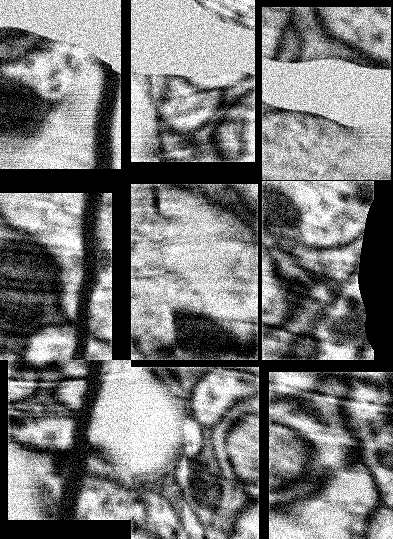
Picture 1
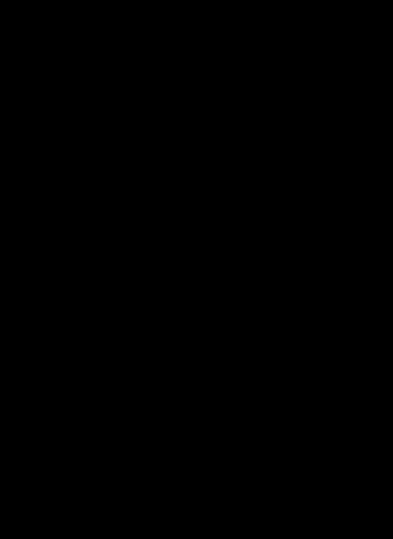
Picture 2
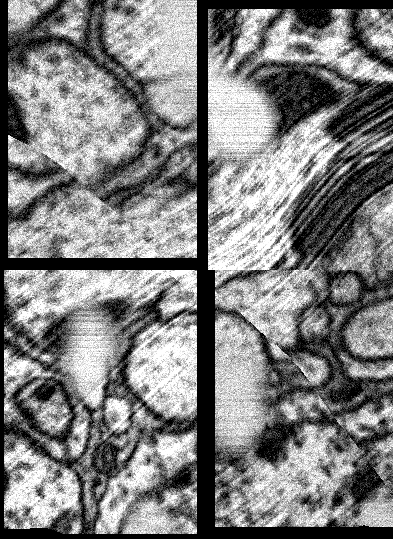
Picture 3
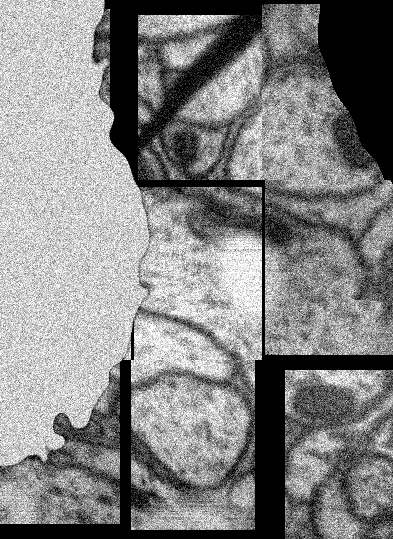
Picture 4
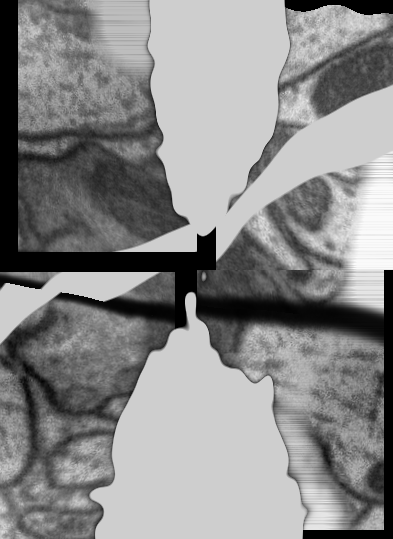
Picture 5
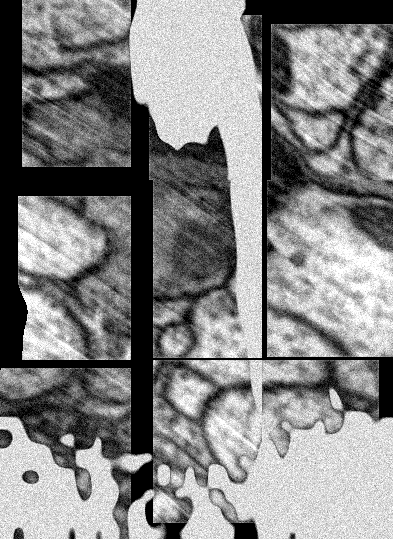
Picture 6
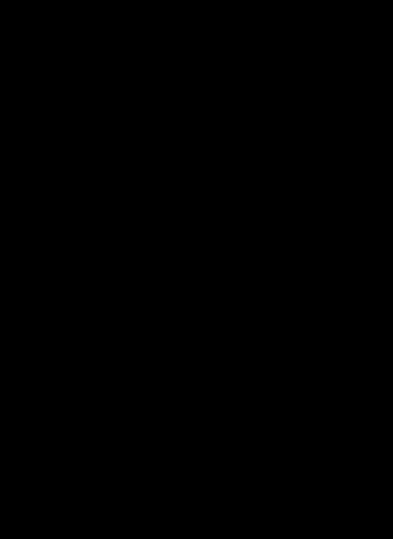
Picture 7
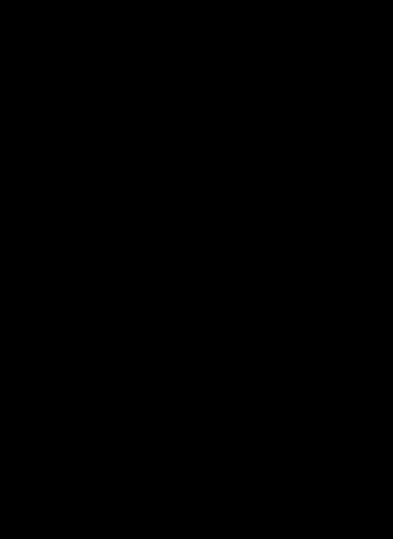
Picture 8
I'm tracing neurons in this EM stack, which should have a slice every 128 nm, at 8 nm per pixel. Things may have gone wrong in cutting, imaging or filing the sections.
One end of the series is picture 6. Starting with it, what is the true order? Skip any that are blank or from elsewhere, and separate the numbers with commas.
6, 5, 4, 3, 1

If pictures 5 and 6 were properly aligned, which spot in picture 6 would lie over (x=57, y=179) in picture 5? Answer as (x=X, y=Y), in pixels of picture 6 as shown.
(x=50, y=118)

